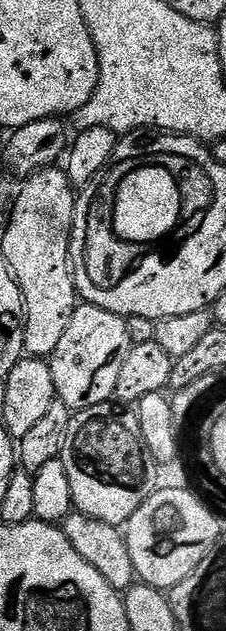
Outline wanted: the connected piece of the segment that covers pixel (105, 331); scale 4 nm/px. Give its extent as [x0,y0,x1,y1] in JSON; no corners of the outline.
[50,305,132,412]

